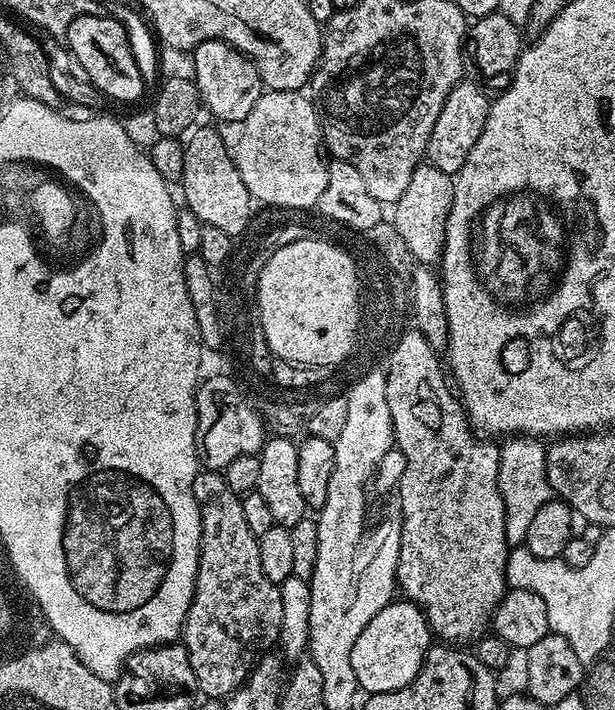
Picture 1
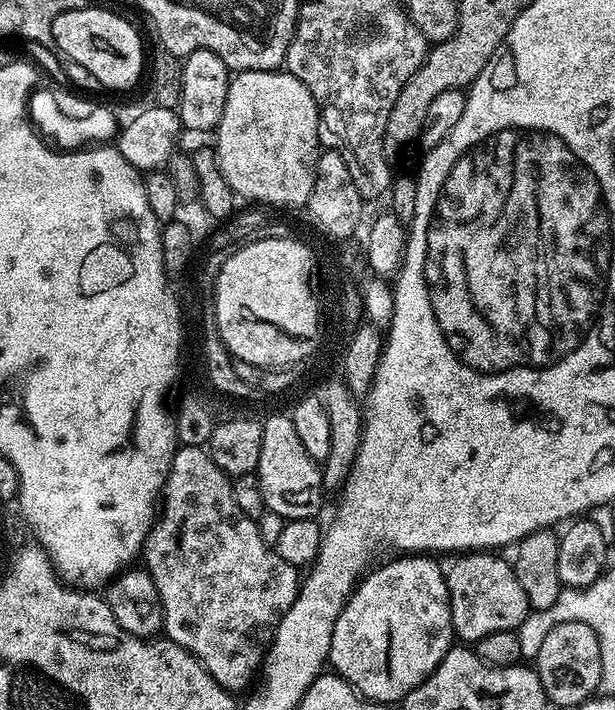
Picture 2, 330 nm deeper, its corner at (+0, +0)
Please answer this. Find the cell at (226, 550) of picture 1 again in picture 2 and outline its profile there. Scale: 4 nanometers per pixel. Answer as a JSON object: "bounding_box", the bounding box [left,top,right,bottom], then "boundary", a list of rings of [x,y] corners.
{"bounding_box":[142,447,302,694],"boundary":[[[177,447],[172,465],[168,471],[168,477],[164,483],[162,507],[159,509],[158,519],[153,523],[152,529],[148,532],[148,537],[144,540],[142,564],[154,578],[154,586],[158,586],[158,594],[164,611],[163,635],[178,646],[182,646],[190,655],[196,657],[201,666],[212,675],[214,682],[218,682],[227,692],[240,694],[240,691],[248,683],[251,685],[261,671],[264,655],[268,652],[268,645],[271,644],[272,638],[276,634],[276,627],[280,625],[286,610],[290,610],[290,606],[296,601],[296,595],[300,593],[302,576],[294,565],[286,562],[278,555],[273,545],[262,542],[259,523],[253,517],[242,514],[242,510],[238,510],[238,502],[234,502],[232,480],[215,464],[211,454],[203,447]]]}

